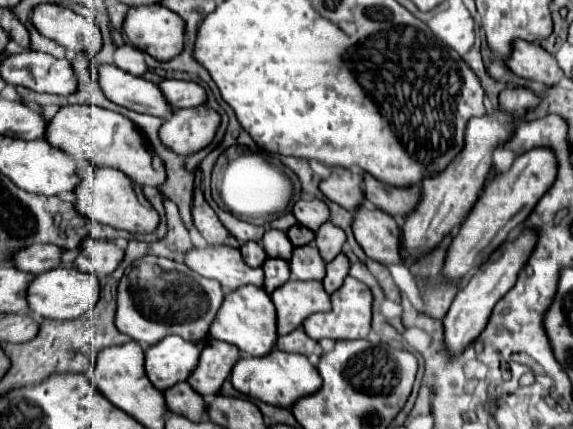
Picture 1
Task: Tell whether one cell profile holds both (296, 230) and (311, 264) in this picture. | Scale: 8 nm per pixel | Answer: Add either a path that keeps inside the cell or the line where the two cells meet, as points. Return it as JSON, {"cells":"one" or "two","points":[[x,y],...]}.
{"cells":"two","points":[[294,247],[302,247],[303,245],[313,244]]}

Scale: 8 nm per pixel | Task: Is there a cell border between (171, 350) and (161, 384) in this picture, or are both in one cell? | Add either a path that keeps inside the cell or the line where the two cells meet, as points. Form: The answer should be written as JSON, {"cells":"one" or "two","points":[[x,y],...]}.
{"cells":"one","points":[[169,381]]}

